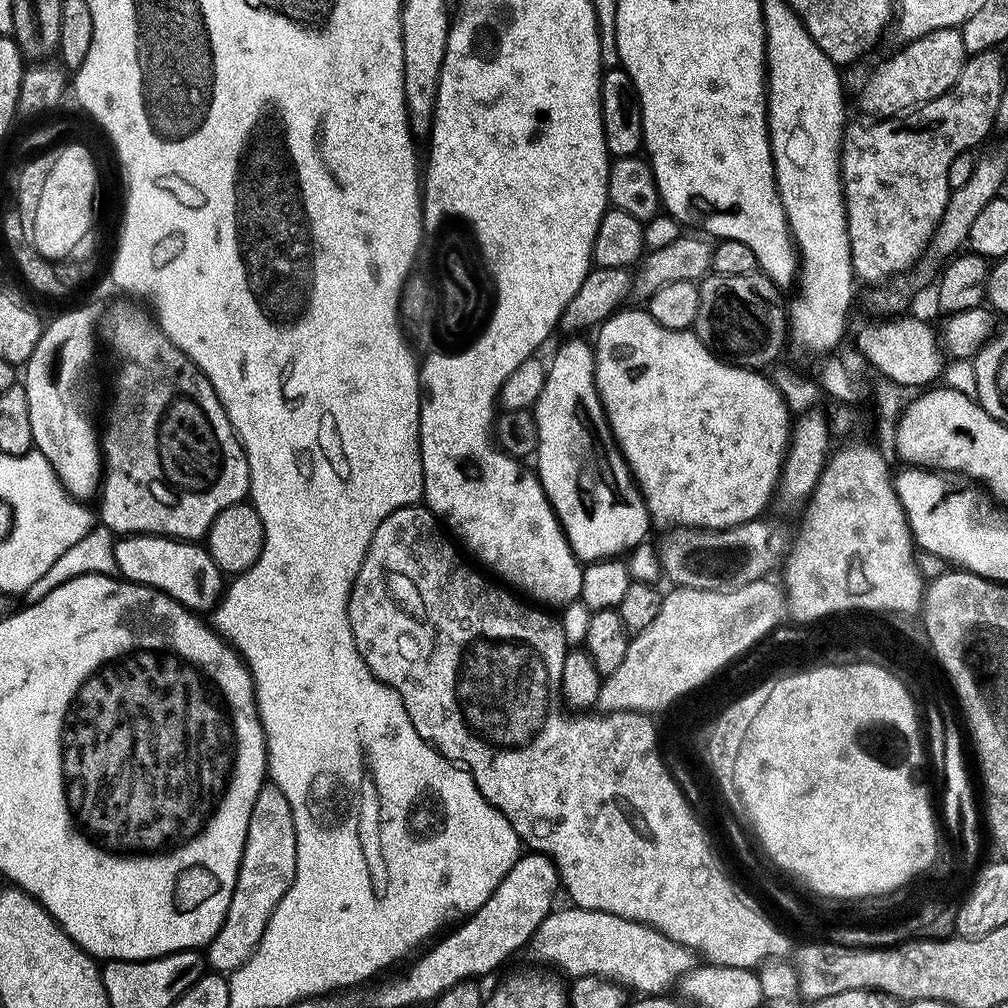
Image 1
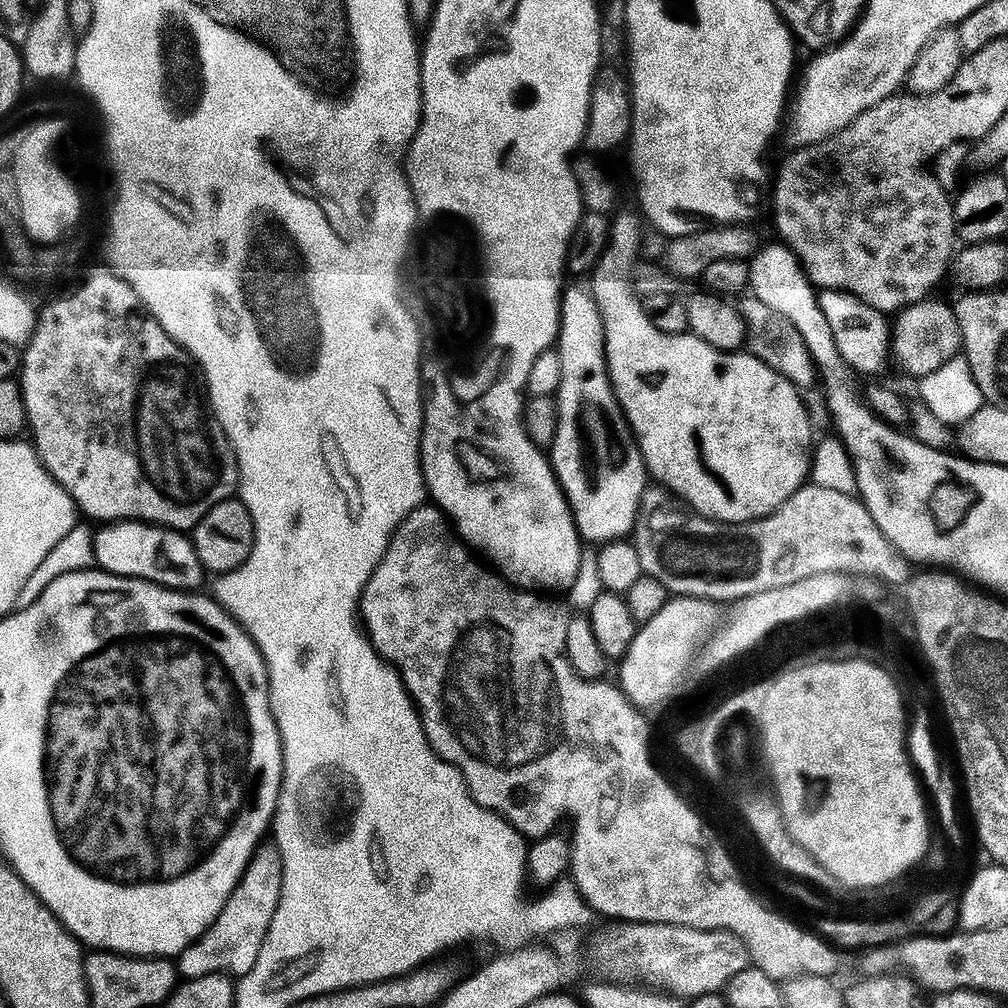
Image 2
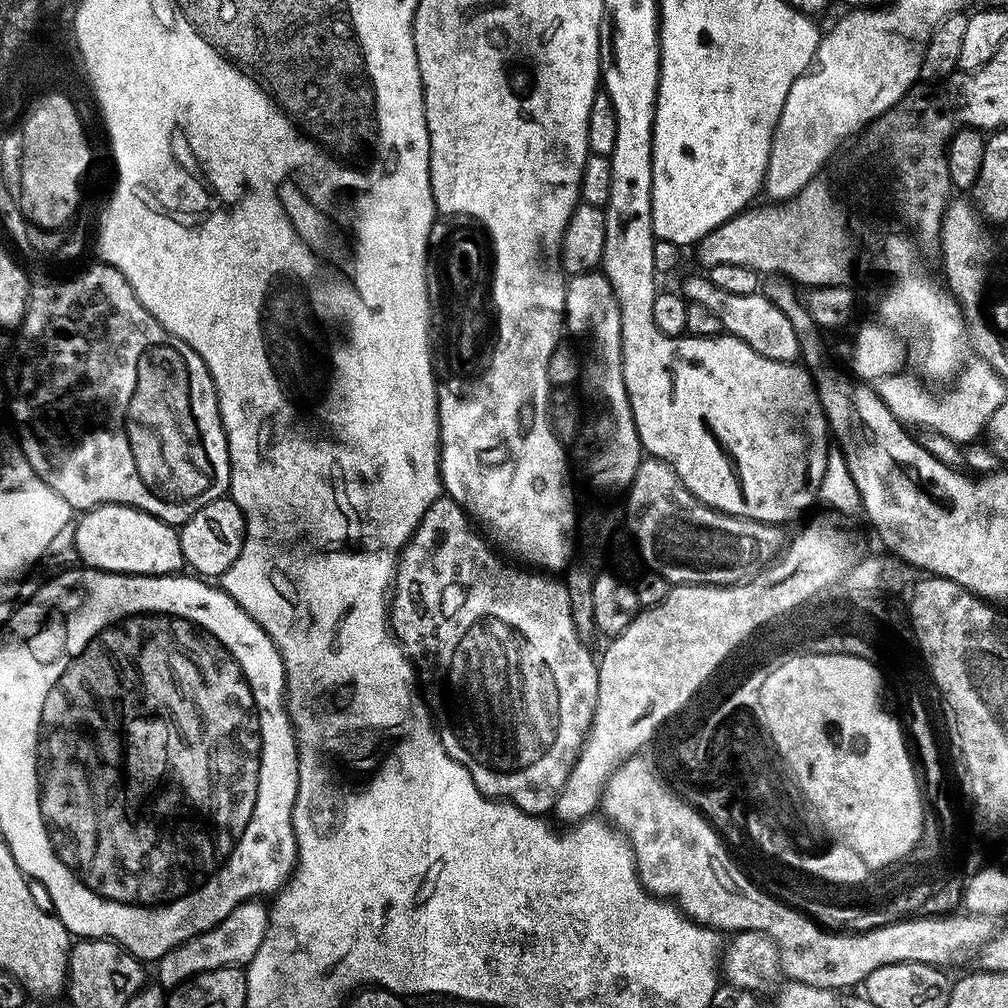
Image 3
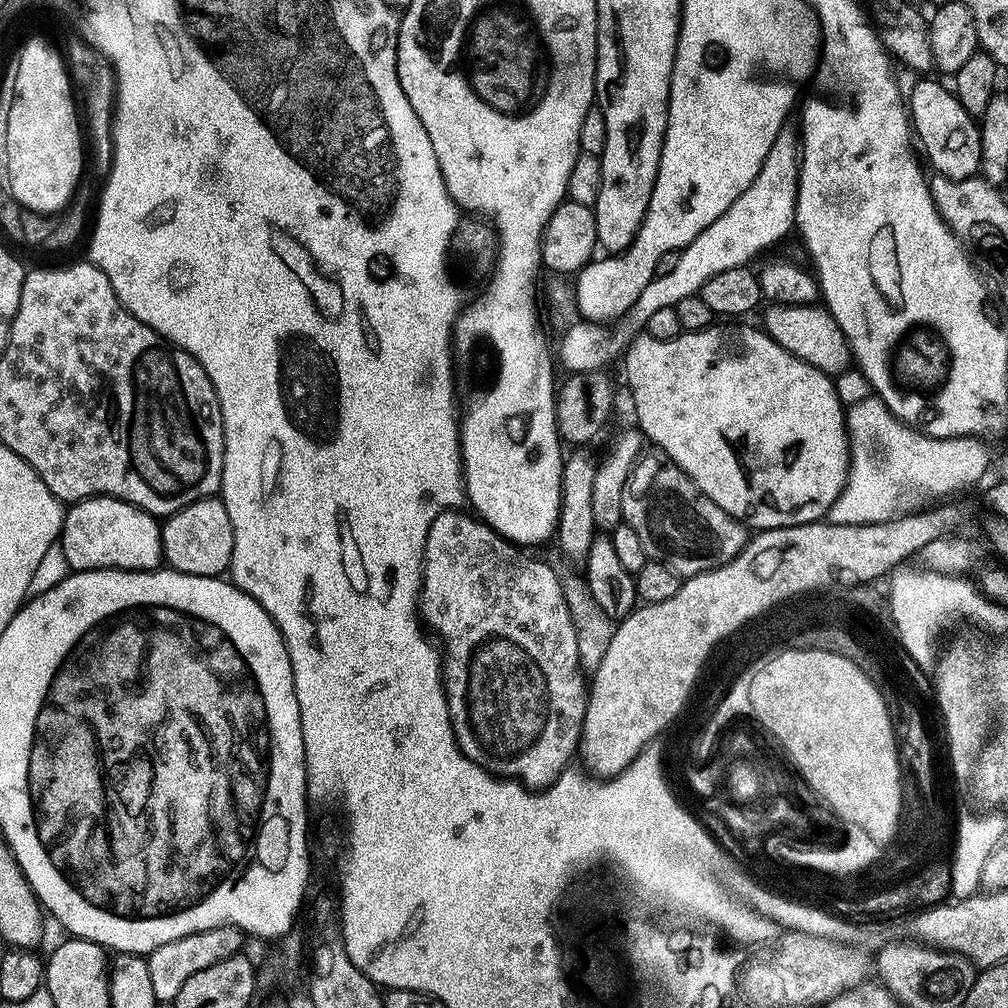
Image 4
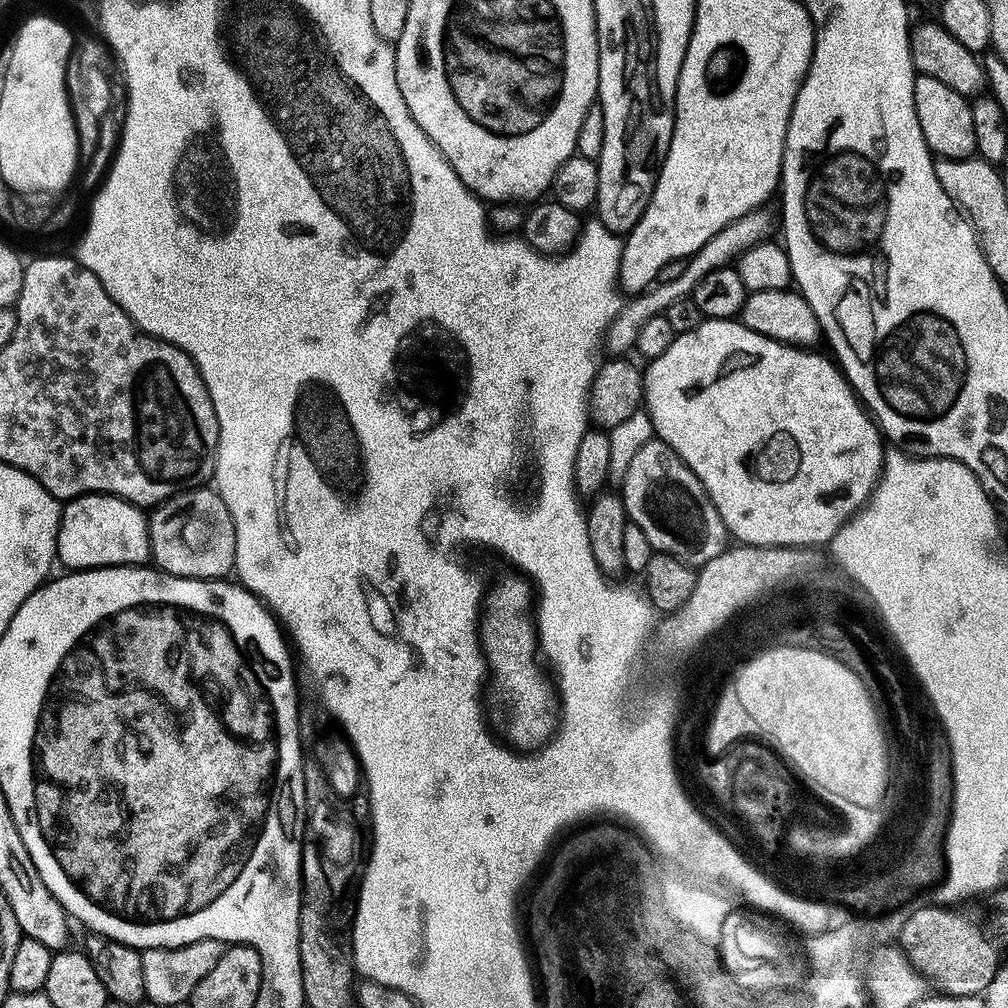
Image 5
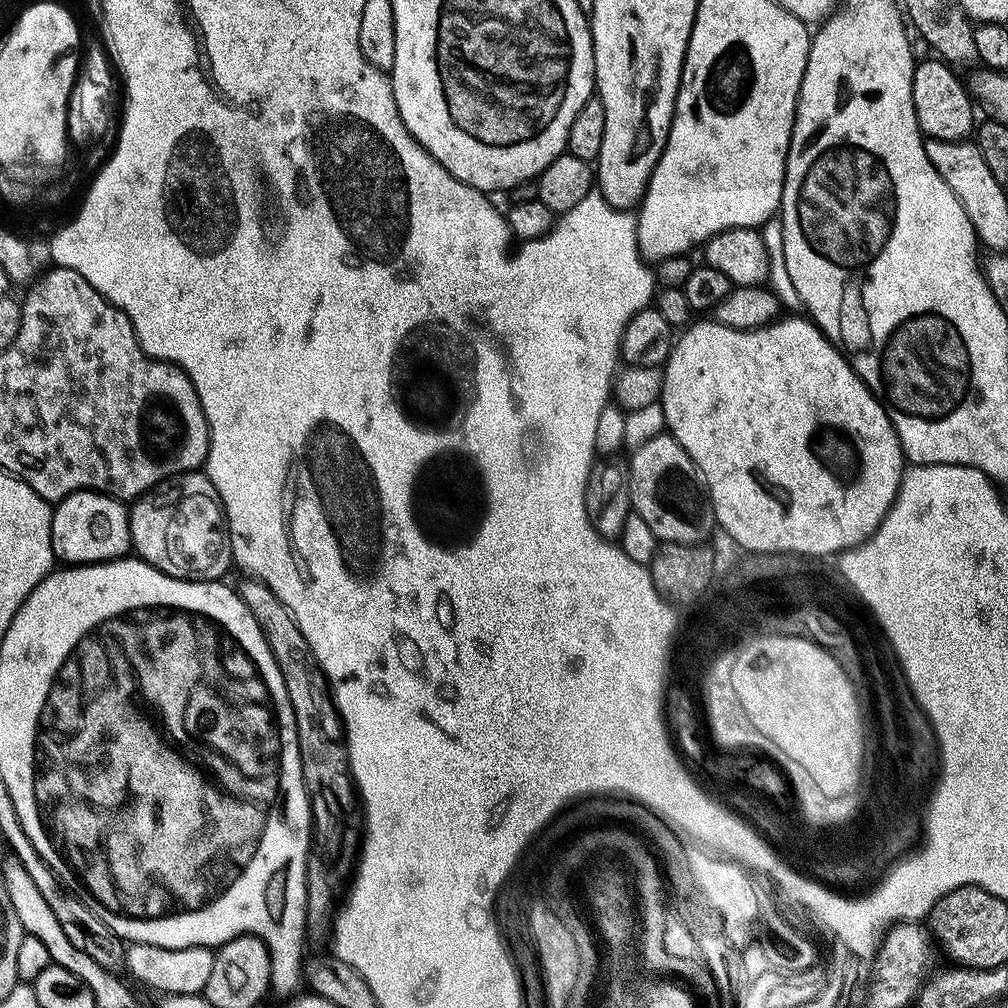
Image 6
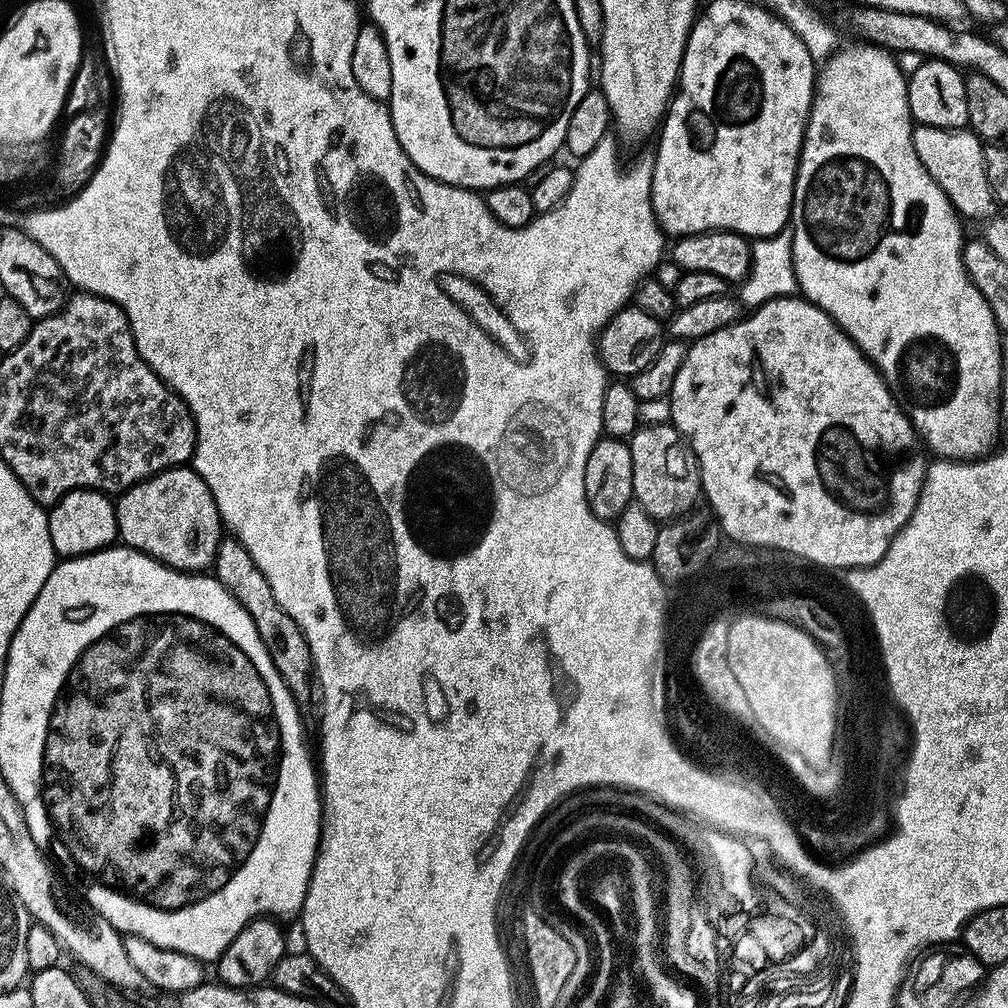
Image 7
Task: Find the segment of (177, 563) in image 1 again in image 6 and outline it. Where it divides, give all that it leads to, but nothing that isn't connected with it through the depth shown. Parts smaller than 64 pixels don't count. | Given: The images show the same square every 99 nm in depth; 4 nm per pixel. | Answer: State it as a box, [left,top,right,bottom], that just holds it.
[52,492,132,566]

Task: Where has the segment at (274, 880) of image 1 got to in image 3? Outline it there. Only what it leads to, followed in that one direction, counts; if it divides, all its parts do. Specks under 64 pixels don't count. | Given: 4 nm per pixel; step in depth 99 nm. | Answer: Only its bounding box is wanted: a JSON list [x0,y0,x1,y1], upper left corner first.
[158,898,269,990]

